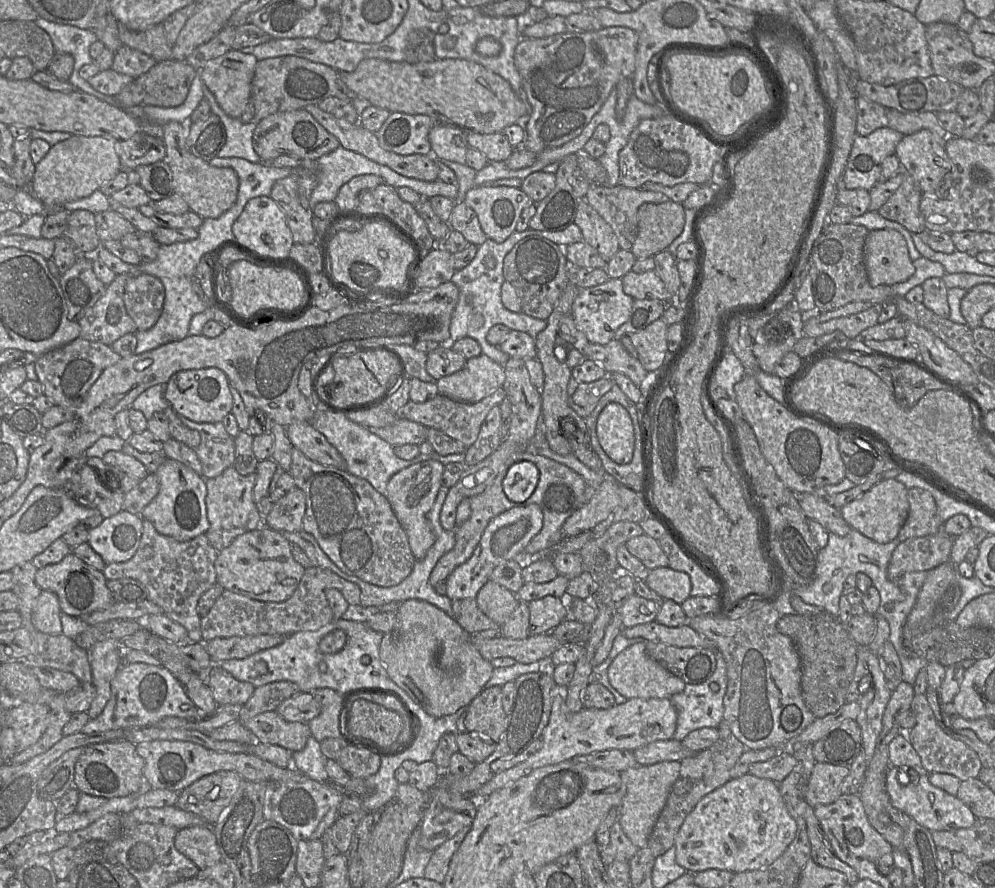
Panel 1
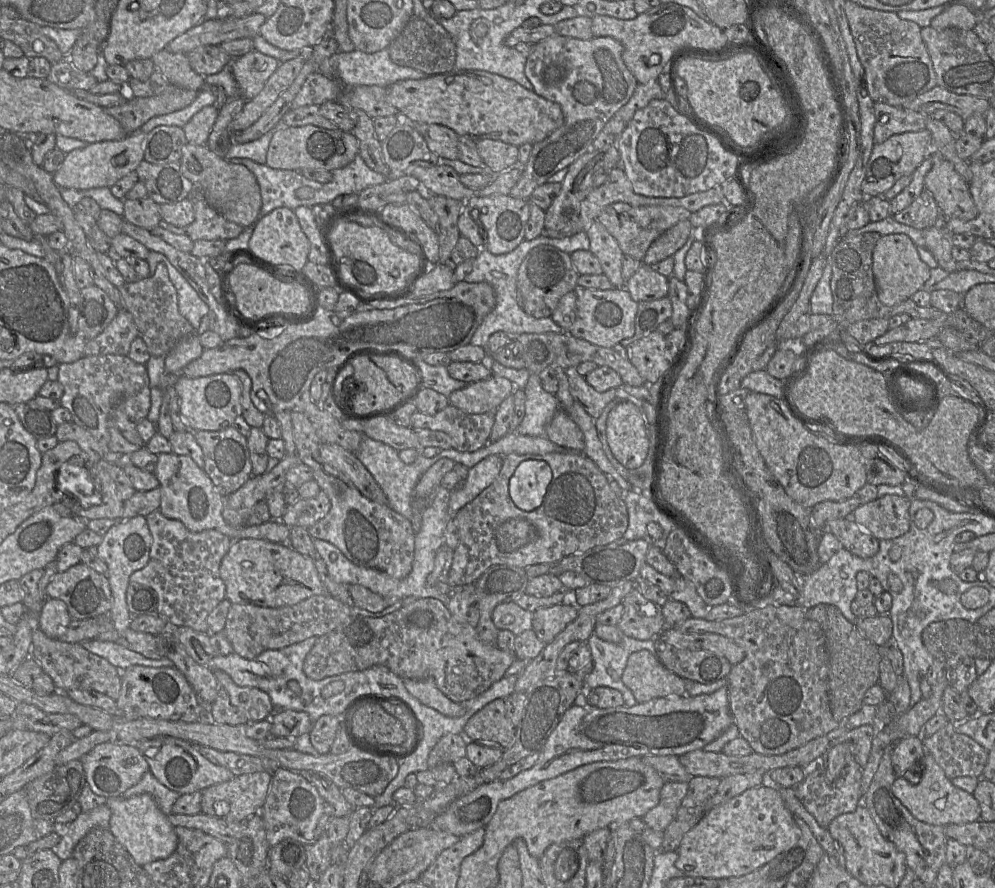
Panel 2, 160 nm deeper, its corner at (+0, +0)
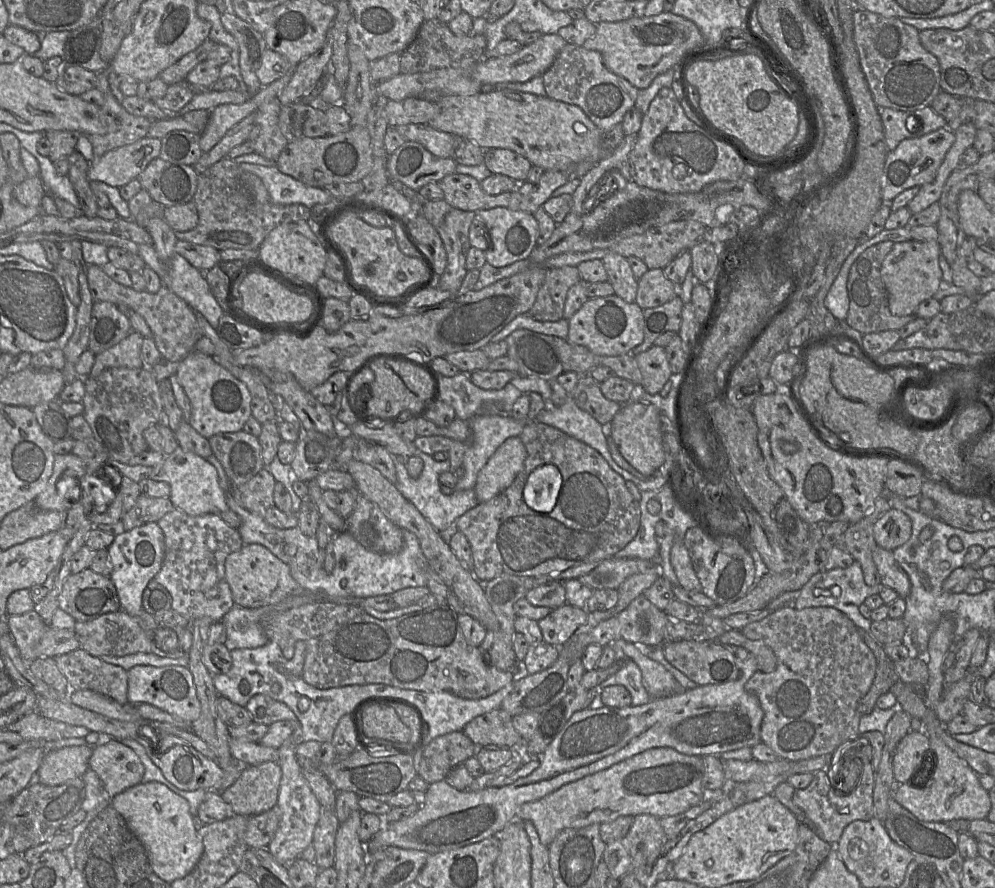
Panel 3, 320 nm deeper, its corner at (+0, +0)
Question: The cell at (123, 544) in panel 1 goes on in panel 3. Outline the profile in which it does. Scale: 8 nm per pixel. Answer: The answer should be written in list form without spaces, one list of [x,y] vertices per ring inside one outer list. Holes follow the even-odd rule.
[[[156,522],[146,523],[115,536],[107,551],[111,565],[109,578],[117,590],[120,610],[130,616],[136,616],[143,609],[143,591],[160,571],[163,563],[165,552],[163,532]]]

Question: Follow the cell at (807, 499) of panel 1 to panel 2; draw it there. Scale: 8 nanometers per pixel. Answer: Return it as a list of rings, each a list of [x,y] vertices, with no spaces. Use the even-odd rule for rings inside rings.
[[[851,518],[829,520],[823,532],[832,533],[850,553],[870,558],[879,551],[879,540],[861,529]]]

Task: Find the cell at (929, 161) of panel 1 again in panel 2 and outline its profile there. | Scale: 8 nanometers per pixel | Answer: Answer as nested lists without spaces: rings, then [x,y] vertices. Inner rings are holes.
[[[936,152],[927,157],[933,158],[933,165],[925,176],[925,189],[933,195],[941,214],[946,219],[976,218],[978,210],[969,185],[953,163]]]

